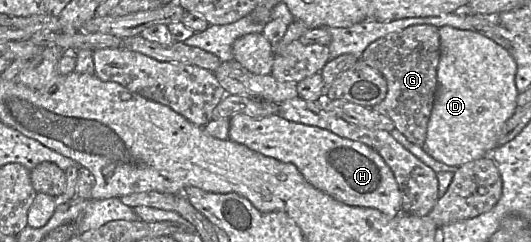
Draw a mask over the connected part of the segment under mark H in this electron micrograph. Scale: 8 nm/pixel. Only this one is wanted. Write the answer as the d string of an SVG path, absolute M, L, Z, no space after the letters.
M238 113L230 118L229 139L265 156L294 164L312 186L342 203L375 208L388 218L403 213L401 194L393 172L375 150L362 142L340 137L327 129L293 122L275 114L251 117L245 113Z

